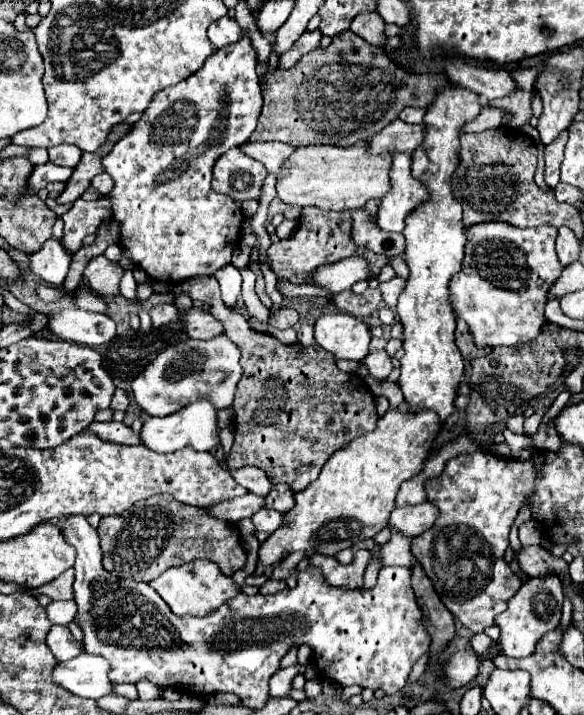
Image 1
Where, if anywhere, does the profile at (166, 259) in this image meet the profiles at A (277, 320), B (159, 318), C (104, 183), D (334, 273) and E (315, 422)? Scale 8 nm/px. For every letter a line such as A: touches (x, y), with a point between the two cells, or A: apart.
A: apart
B: apart
C: touches (112, 182)
D: apart
E: touches (193, 277)

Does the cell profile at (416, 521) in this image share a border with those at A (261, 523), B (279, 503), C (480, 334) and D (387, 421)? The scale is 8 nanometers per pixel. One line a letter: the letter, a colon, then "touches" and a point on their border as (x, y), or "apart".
A: apart
B: apart
C: apart
D: touches (389, 515)

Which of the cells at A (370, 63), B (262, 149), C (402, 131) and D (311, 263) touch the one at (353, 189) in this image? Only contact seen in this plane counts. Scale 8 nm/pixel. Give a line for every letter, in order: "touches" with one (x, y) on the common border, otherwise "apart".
A: touches (329, 145)
B: touches (285, 161)
C: touches (375, 154)
D: touches (326, 210)

